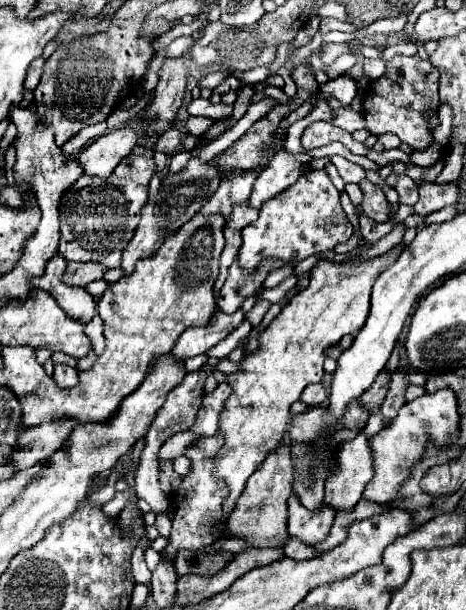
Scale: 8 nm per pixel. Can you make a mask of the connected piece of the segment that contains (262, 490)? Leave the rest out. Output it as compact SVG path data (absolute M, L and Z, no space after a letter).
M281 442L279 450L267 454L259 468L247 480L243 494L239 496L235 510L229 514L229 530L237 538L249 540L255 548L281 548L287 540L287 498L291 496L291 446Z

